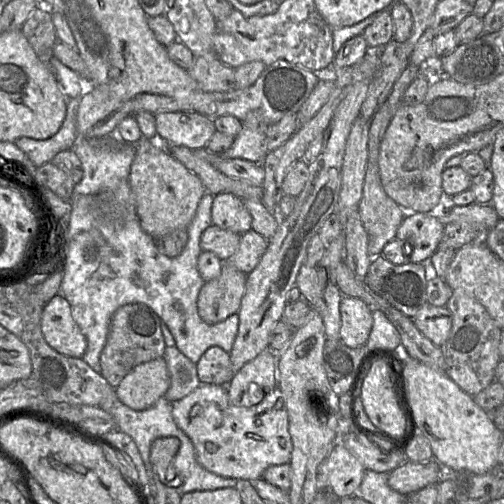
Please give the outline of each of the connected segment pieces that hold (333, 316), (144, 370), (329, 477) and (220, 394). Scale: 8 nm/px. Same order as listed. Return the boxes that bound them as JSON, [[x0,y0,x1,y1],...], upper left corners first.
[[296,266,343,339],[115,357,170,410],[319,443,365,499],[172,384,293,482]]

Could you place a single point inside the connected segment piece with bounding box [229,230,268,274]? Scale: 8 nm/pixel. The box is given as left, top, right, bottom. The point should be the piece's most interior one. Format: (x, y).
(253, 245)

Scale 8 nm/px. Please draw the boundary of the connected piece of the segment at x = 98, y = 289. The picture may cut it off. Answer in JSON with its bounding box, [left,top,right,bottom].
[60,192,239,372]

